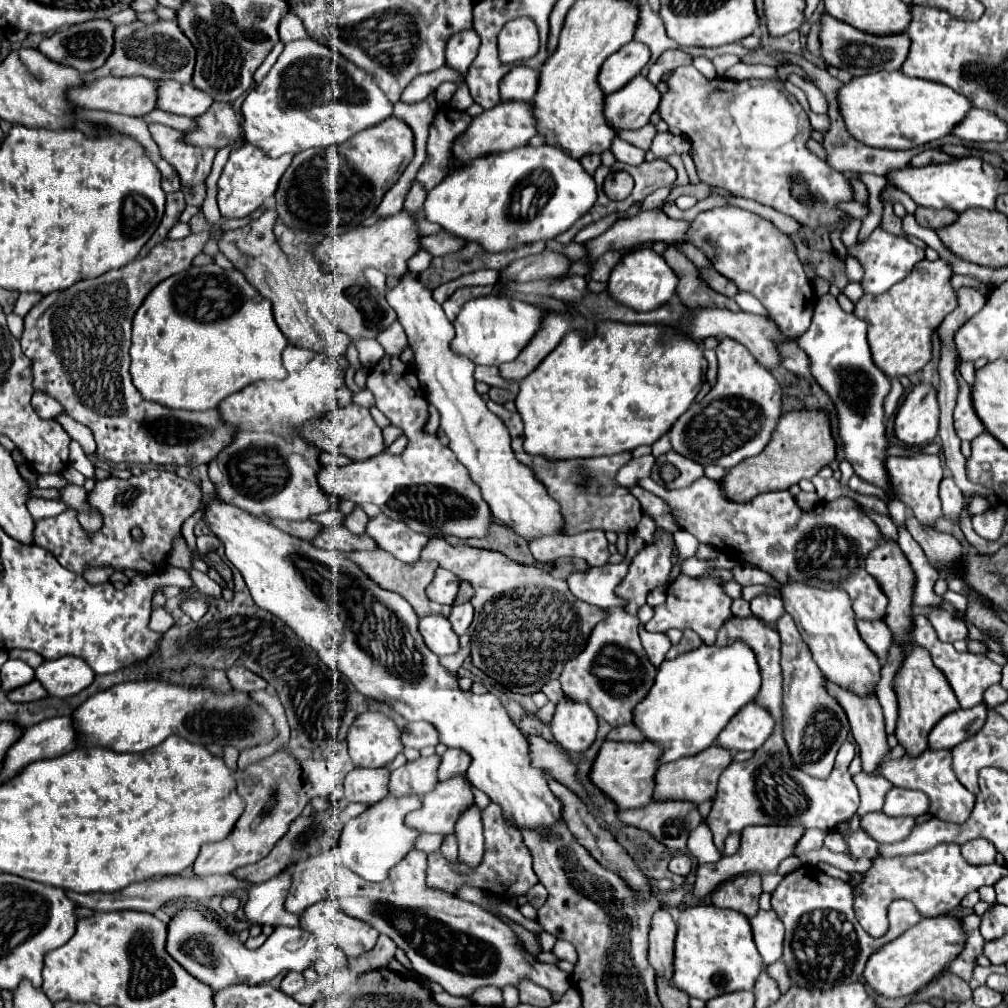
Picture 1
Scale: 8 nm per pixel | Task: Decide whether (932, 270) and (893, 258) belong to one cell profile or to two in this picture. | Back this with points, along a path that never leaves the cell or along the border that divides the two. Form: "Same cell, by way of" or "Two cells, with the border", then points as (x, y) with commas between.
Two cells, with the border (864, 293), (872, 293), (873, 295), (886, 293), (893, 285), (905, 280), (917, 263), (926, 259)

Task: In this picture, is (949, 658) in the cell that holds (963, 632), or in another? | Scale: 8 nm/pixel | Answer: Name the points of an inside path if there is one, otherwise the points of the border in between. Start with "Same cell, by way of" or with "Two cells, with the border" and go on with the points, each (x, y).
Two cells, with the border (912, 615), (928, 615), (929, 621), (931, 622), (931, 625), (935, 628), (938, 638), (941, 641), (953, 644)

